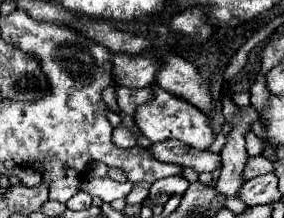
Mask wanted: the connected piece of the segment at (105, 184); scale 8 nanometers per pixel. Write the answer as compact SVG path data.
M89 178L81 182L80 189L89 192L91 196L99 196L103 202L113 202L115 198L125 198L131 192L133 184L123 182L117 184L111 178Z

